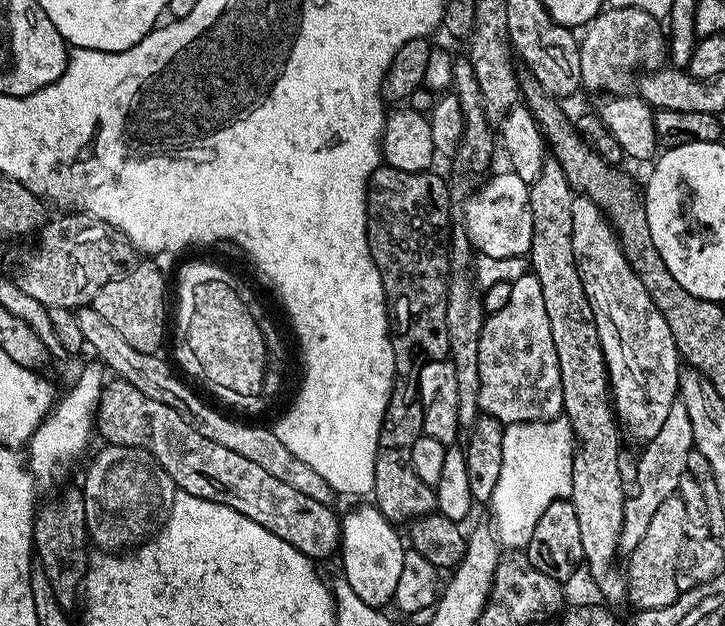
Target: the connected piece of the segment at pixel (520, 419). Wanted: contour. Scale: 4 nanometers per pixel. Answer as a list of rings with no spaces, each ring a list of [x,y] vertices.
[[[525,274],[511,281],[509,288],[508,301],[485,319],[478,338],[479,411],[505,426],[557,419],[564,410],[562,378],[542,299],[542,282]]]

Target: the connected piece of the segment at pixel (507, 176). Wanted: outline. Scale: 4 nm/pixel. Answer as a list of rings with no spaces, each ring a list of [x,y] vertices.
[[[511,170],[503,171],[497,176],[489,175],[489,180],[463,201],[464,228],[468,231],[473,246],[477,248],[475,251],[481,256],[527,257],[532,250],[532,215],[528,201],[528,184],[522,182],[522,178],[518,178],[518,174]]]

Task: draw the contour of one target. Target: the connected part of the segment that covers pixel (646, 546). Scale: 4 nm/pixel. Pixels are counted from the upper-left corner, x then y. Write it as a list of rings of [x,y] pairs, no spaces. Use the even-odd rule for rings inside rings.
[[[680,495],[666,498],[666,502],[654,510],[654,518],[650,518],[650,527],[646,529],[646,534],[642,534],[642,542],[638,542],[636,549],[627,557],[627,603],[633,604],[633,609],[665,608],[680,595],[678,565],[681,563],[681,548],[685,544],[687,530],[686,506]]]

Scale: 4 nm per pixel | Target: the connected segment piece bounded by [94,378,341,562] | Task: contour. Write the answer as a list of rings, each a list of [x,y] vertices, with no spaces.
[[[112,378],[108,384],[103,385],[100,393],[100,401],[94,413],[94,428],[104,439],[105,445],[117,444],[118,446],[130,446],[131,448],[143,448],[157,464],[170,474],[170,478],[176,483],[177,489],[186,494],[194,494],[194,498],[206,498],[210,502],[218,502],[230,506],[230,510],[238,510],[238,514],[246,514],[250,522],[258,522],[258,526],[266,526],[270,534],[278,534],[282,542],[290,542],[294,550],[306,554],[313,562],[321,562],[327,556],[335,557],[340,547],[341,517],[332,513],[329,505],[315,501],[307,494],[302,494],[293,486],[288,486],[279,478],[266,474],[261,466],[250,462],[241,454],[236,454],[228,447],[218,446],[205,435],[198,434],[193,426],[184,422],[177,410],[158,402],[157,399],[146,398],[141,390],[136,390],[128,381]]]

